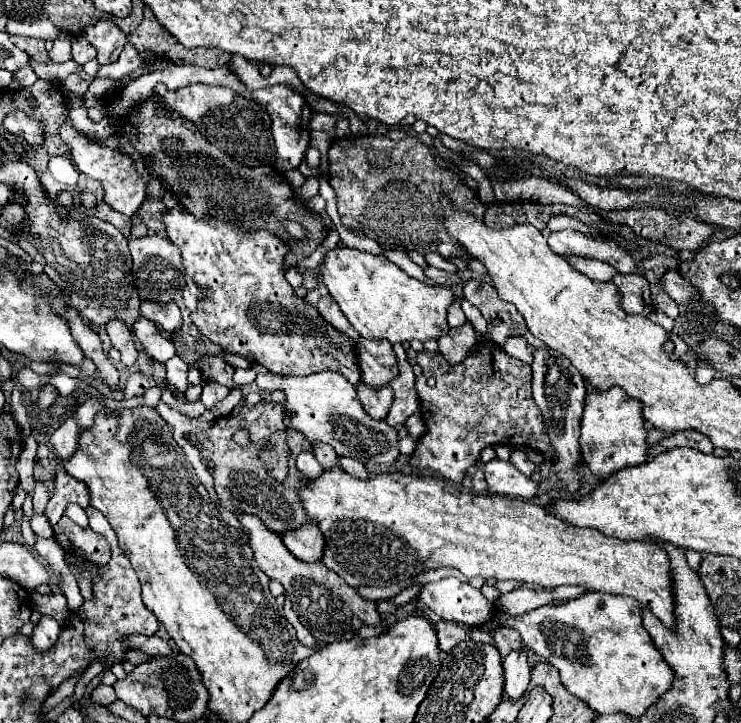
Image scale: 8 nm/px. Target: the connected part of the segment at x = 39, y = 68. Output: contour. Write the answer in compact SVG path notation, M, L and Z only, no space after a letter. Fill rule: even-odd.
M31 61L33 65L33 71L37 73L39 79L45 79L45 81L63 81L69 77L69 73L75 73L77 69L81 69L81 65L73 63L73 61L67 61L67 63L37 63L37 61Z

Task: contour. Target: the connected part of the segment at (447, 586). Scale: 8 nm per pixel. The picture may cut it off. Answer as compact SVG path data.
M447 577L423 587L423 603L439 617L465 625L481 625L491 619L493 605L479 589L455 577Z

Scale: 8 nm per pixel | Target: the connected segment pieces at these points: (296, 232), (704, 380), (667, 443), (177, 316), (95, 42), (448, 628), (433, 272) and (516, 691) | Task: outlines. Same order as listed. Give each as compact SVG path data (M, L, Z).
M281 221L281 223L283 223L283 227L285 227L285 231L291 235L291 239L295 239L295 241L303 241L303 239L305 239L305 233L307 233L305 227L301 227L301 225L295 223L295 221Z
M699 363L695 370L695 380L701 385L706 385L715 377L716 373L713 367L709 367L709 363Z
M681 431L677 435L669 435L669 437L661 439L657 443L657 447L661 447L661 449L691 447L691 449L697 449L701 453L713 453L715 451L713 443L709 443L709 439L705 439L705 435L701 435L701 431Z
M141 301L141 315L145 319L155 321L165 331L179 331L181 325L181 313L179 307L171 303L157 303L157 301Z
M101 19L95 25L85 27L81 37L85 37L97 49L97 59L101 65L117 61L123 45L127 43L127 35L111 19Z
M437 623L435 629L437 629L441 651L451 651L459 641L469 639L467 631L459 629L455 623Z
M429 265L429 267L425 267L423 271L425 271L427 279L431 279L431 281L433 281L433 283L437 283L437 285L447 285L447 287L451 287L451 285L459 283L459 275L451 275L451 273L439 271L439 269L431 267L431 265Z
M511 651L503 659L503 667L505 667L505 695L511 699L519 699L527 691L529 677L531 677L527 653Z

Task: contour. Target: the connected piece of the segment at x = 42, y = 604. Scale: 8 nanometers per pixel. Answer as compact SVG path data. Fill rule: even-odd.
M37 591L31 593L31 603L33 607L43 613L43 615L53 615L57 617L59 625L65 627L69 623L69 611L67 611L67 601L61 593L51 593L51 595L39 595Z

